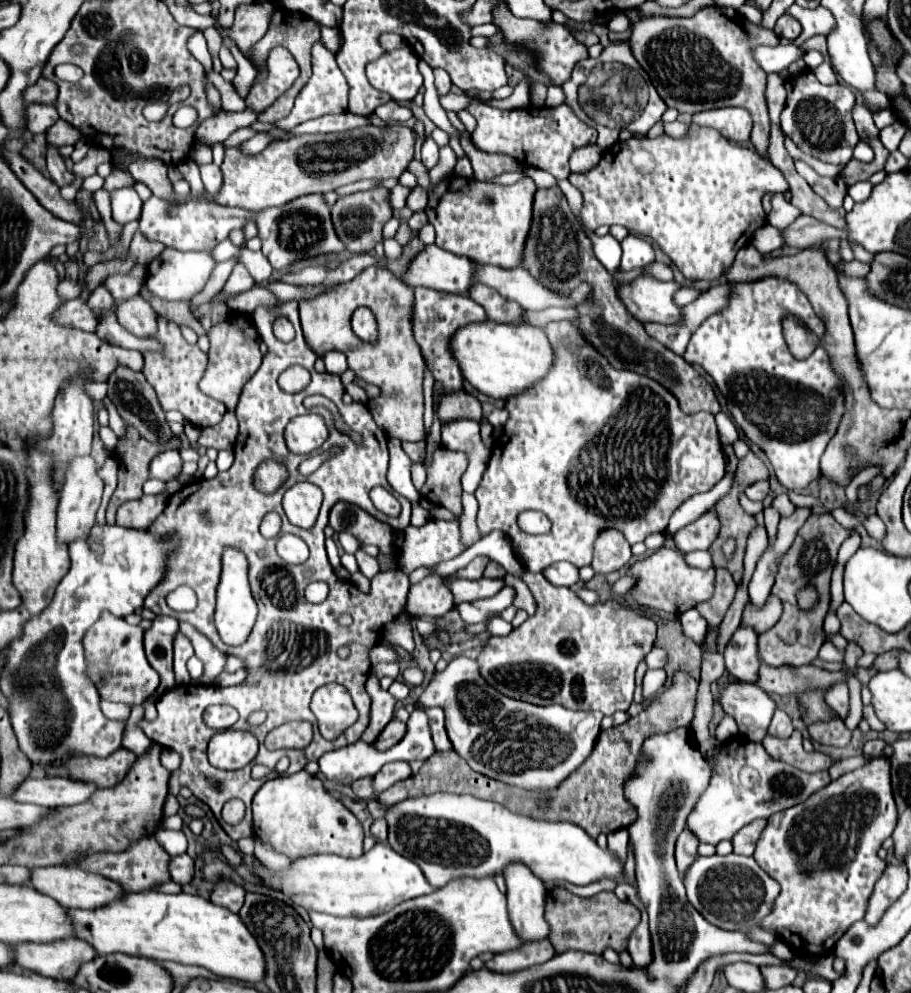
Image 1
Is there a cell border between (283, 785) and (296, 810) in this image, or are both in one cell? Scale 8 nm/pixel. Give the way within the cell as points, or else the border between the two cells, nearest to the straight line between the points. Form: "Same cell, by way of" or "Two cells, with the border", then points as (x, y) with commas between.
Same cell, by way of (294, 798)

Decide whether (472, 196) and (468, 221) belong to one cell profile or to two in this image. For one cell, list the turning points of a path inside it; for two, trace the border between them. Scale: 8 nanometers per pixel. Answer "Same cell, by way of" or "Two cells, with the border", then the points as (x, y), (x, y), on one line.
Same cell, by way of (470, 209)

